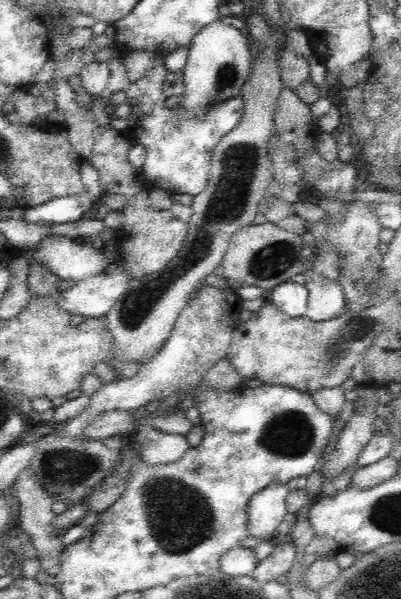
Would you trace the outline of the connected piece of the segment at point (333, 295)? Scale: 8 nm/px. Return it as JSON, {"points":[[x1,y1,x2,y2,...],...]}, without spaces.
{"points":[[308,269,303,274,305,276,303,285,309,292,305,311,308,319,322,322,346,309,347,303,338,280,324,278,313,269]]}

